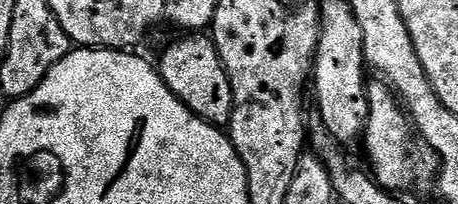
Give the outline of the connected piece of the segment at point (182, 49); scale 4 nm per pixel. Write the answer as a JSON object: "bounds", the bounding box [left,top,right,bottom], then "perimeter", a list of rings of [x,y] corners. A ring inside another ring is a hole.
{"bounds":[157,33,233,129],"perimeter":[[[191,33],[188,39],[179,39],[167,47],[163,60],[157,63],[163,84],[200,119],[223,129],[231,122],[233,93],[227,80],[227,70],[219,60],[214,43],[203,33]]]}

